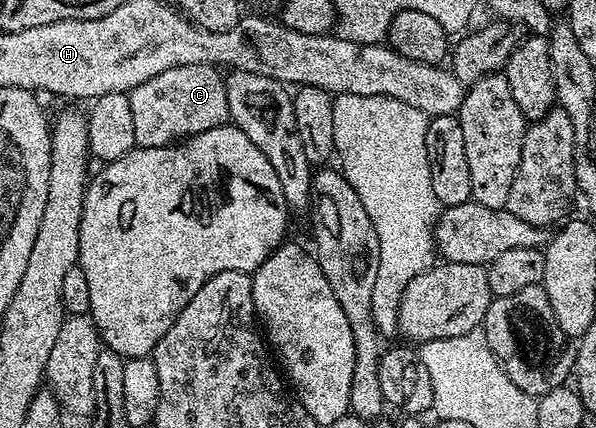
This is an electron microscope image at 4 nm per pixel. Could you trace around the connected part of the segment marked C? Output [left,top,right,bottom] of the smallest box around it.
[128,64,230,150]

